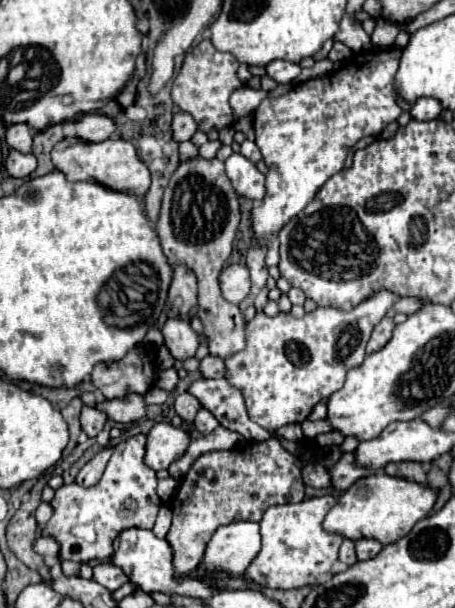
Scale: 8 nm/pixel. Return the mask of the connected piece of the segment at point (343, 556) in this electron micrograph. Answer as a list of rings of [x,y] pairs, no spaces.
[[[344,539],[342,545],[340,545],[340,563],[344,565],[354,565],[358,559],[356,559],[356,553],[354,553],[354,541],[352,539]]]

